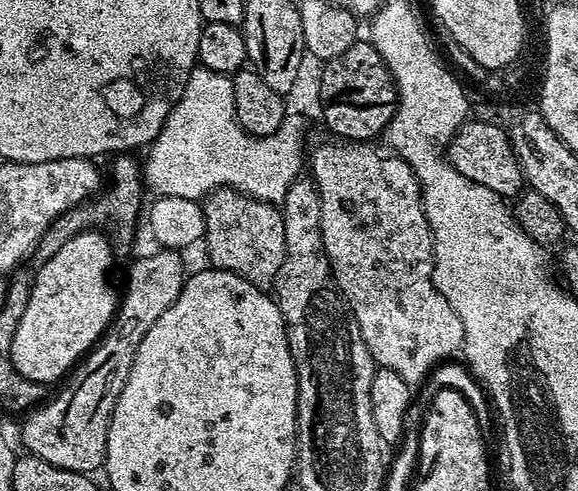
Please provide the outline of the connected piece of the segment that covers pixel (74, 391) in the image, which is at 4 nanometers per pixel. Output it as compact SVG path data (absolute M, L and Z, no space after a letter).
M160 248L148 257L139 257L131 265L127 273L127 286L121 289L121 300L118 302L114 318L107 326L97 344L76 364L73 372L66 378L63 390L46 403L40 404L30 414L31 417L23 425L23 445L28 454L45 459L45 463L53 463L53 467L61 467L74 473L94 474L94 469L102 470L107 459L107 436L111 426L111 416L115 410L117 399L125 387L125 379L129 379L129 371L133 367L133 359L137 355L137 347L141 347L141 339L145 339L145 331L169 311L169 307L181 295L185 272L183 261L178 252L169 248Z

